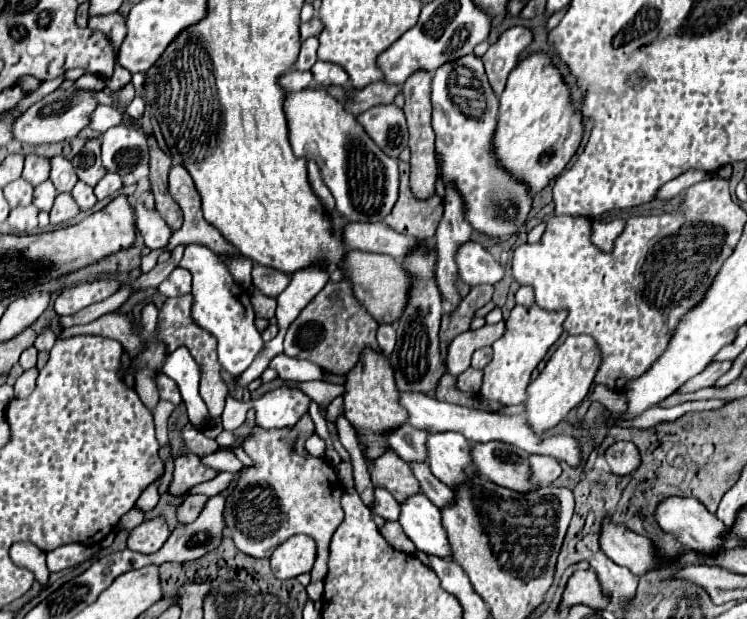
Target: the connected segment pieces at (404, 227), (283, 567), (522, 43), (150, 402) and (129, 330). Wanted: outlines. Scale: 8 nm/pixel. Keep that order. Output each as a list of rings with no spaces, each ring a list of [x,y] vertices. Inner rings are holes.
[[[399,160],[399,170],[401,170],[399,200],[385,222],[395,232],[401,232],[413,238],[423,236],[425,240],[433,240],[435,228],[443,216],[443,200],[435,194],[425,200],[415,198],[409,186],[409,162]]]
[[[291,536],[271,554],[271,570],[277,578],[295,578],[311,570],[315,560],[315,540],[309,536]]]
[[[511,26],[509,30],[501,32],[497,42],[489,46],[483,56],[485,72],[493,92],[499,96],[505,88],[509,72],[519,64],[519,54],[531,44],[533,30],[527,26]]]
[[[139,370],[135,374],[135,390],[139,394],[139,398],[143,400],[143,404],[149,408],[149,410],[155,410],[157,402],[159,402],[159,394],[157,394],[157,388],[155,388],[155,382],[153,382],[153,374],[151,370]]]
[[[121,312],[105,314],[105,316],[97,318],[97,320],[91,322],[91,324],[85,324],[85,326],[65,328],[65,330],[61,332],[61,338],[69,338],[69,336],[75,336],[75,334],[99,334],[99,336],[115,338],[115,340],[119,340],[119,342],[125,346],[125,350],[129,352],[131,358],[133,358],[135,354],[139,354],[141,348],[143,348],[141,338],[137,336],[137,332],[133,330],[133,326],[129,324],[127,316],[121,314]]]

